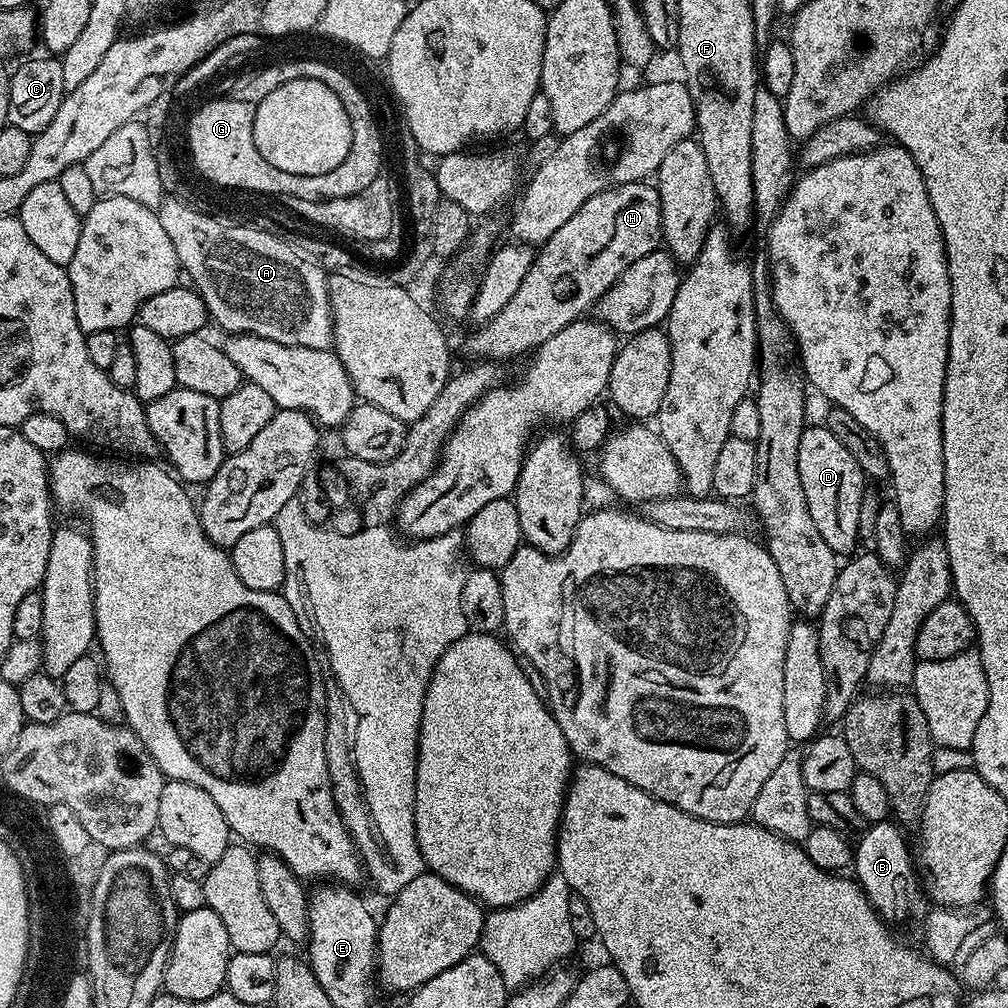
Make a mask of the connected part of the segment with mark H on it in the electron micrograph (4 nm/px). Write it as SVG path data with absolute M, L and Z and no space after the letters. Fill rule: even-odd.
M648 182L634 184L619 184L613 188L602 190L594 194L576 211L574 218L554 234L536 252L536 261L530 266L526 278L522 278L522 286L518 286L514 298L502 306L498 314L487 324L481 324L475 329L476 333L468 340L468 352L472 358L483 358L488 362L505 362L511 356L520 356L523 352L531 353L539 348L546 338L554 338L554 334L561 332L566 326L570 326L575 320L581 319L584 312L593 307L597 300L618 282L618 278L638 258L646 258L661 243L660 227L662 226L662 210L660 209L660 195L655 187Z

